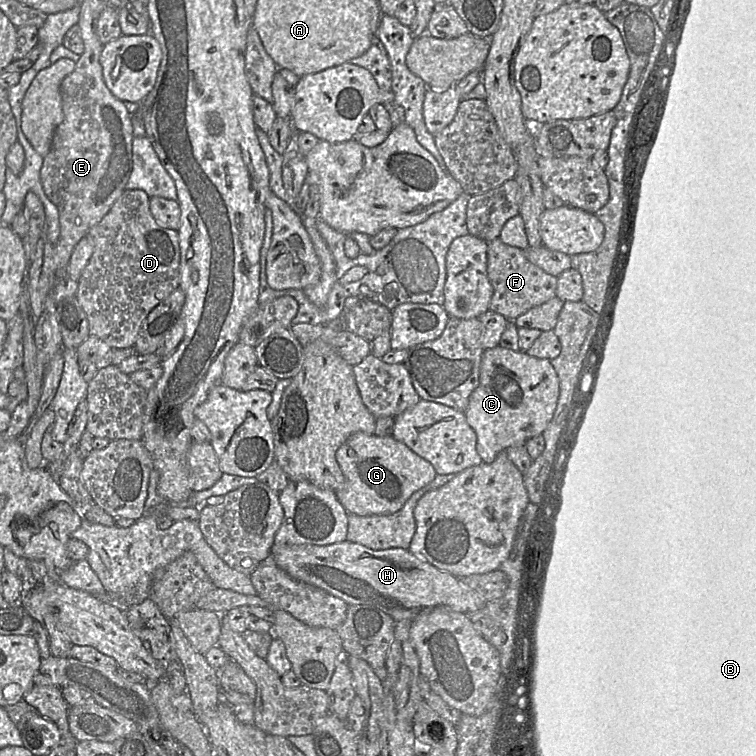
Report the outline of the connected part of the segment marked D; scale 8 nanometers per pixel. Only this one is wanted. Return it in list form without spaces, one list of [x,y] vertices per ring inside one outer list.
[[[126,189],[121,196],[115,201],[108,213],[89,229],[85,237],[89,237],[93,241],[93,254],[84,268],[80,278],[78,279],[78,289],[76,292],[76,298],[82,306],[84,312],[86,313],[89,325],[90,336],[96,336],[104,340],[112,349],[127,349],[134,346],[137,339],[138,332],[141,328],[143,321],[146,319],[148,314],[163,300],[168,298],[176,289],[179,287],[180,282],[180,246],[179,246],[179,236],[177,230],[172,230],[170,228],[161,227],[154,219],[149,208],[150,196],[146,194],[143,190],[129,190]]]

